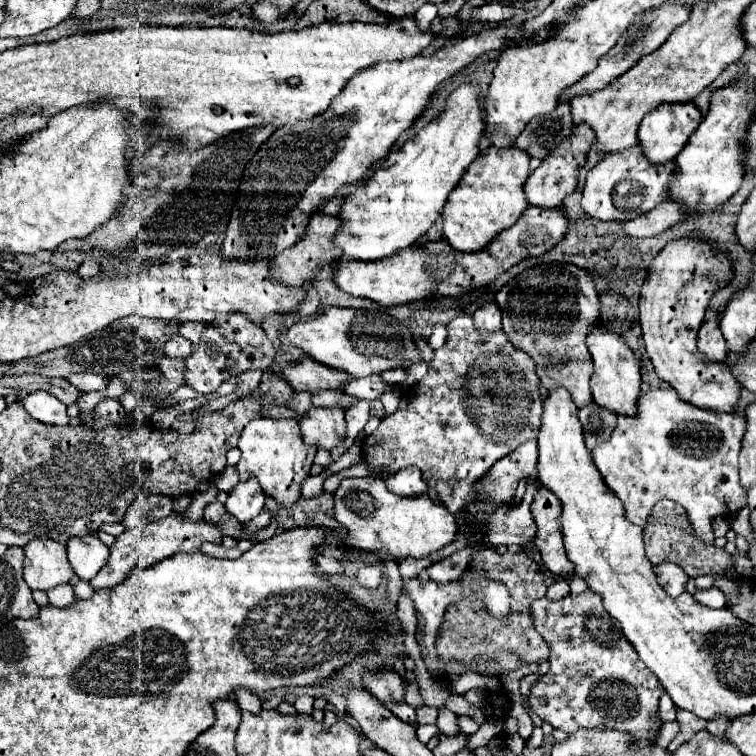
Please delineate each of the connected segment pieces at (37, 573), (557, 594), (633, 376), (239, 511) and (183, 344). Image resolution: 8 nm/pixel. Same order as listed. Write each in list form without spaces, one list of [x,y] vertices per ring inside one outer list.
[[[34,538],[24,546],[24,580],[32,590],[50,590],[72,578],[66,546],[50,538]]]
[[[570,578],[568,580],[558,580],[552,586],[548,586],[546,598],[548,600],[558,600],[558,598],[564,598],[568,592],[570,592]]]
[[[596,322],[590,326],[586,346],[594,360],[594,374],[590,378],[594,402],[616,414],[634,414],[636,398],[640,396],[640,362],[634,356],[634,352],[628,348],[626,338],[614,332],[608,324]]]
[[[256,478],[238,482],[226,500],[226,510],[232,516],[236,516],[242,524],[258,516],[262,508],[264,508],[264,492],[260,490],[260,484],[256,482]]]
[[[174,334],[168,342],[164,342],[164,354],[172,356],[172,358],[186,358],[192,352],[192,344],[190,340]]]

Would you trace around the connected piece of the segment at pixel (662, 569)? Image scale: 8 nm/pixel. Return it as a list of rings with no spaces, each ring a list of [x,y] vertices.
[[[658,564],[658,566],[654,566],[654,572],[658,576],[658,582],[664,586],[664,590],[672,598],[686,592],[686,584],[688,584],[690,576],[684,574],[684,570],[680,570],[680,566],[676,566],[676,564]]]

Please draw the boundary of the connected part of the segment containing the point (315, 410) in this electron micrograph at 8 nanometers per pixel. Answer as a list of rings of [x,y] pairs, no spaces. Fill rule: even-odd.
[[[312,406],[298,420],[298,424],[304,442],[314,444],[318,448],[332,450],[346,436],[346,420],[344,420],[344,410],[340,406],[330,406],[330,408]]]

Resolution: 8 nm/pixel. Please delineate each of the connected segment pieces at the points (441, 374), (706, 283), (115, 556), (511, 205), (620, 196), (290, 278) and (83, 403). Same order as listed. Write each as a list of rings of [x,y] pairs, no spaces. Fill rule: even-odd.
[[[460,314],[456,316],[450,324],[448,324],[448,332],[450,332],[450,340],[438,350],[434,352],[434,358],[430,362],[430,368],[428,368],[428,374],[414,386],[418,390],[410,390],[408,394],[408,400],[404,400],[398,410],[390,416],[384,416],[380,426],[371,435],[367,436],[362,442],[362,454],[364,461],[368,466],[372,466],[376,470],[376,476],[382,472],[382,470],[390,470],[390,472],[396,472],[396,470],[402,470],[406,466],[418,466],[424,474],[424,482],[432,488],[438,490],[438,498],[444,502],[444,506],[456,516],[460,512],[464,512],[464,508],[474,500],[474,482],[478,482],[502,456],[510,454],[512,450],[516,450],[522,442],[526,440],[532,440],[536,438],[538,430],[540,430],[540,412],[542,412],[542,398],[540,398],[540,380],[536,376],[536,368],[534,368],[534,360],[528,358],[528,354],[516,346],[512,346],[512,342],[508,340],[508,336],[504,334],[504,330],[498,330],[498,332],[484,332],[484,330],[478,330],[474,326],[474,318],[472,314]]]
[[[686,238],[666,244],[666,248],[652,260],[650,274],[642,286],[640,326],[642,326],[646,354],[652,360],[658,378],[668,382],[684,402],[690,402],[710,412],[734,412],[740,400],[740,384],[732,378],[730,370],[724,364],[708,360],[696,348],[698,328],[704,322],[704,312],[712,298],[712,290],[716,290],[720,282],[728,282],[728,258],[724,258],[724,254],[712,254],[712,248],[704,246],[704,242]]]
[[[170,514],[166,518],[152,520],[146,526],[132,528],[132,530],[128,530],[116,538],[116,542],[110,546],[108,564],[90,580],[90,584],[94,590],[112,588],[112,586],[120,584],[132,568],[148,568],[154,562],[160,562],[160,560],[164,560],[176,552],[196,552],[196,550],[200,550],[202,542],[206,542],[206,540],[220,544],[222,542],[220,526],[216,526],[216,524],[212,526],[206,520],[192,522],[180,514]]]
[[[516,146],[508,148],[486,148],[480,156],[468,166],[460,186],[452,190],[448,202],[442,210],[444,218],[444,240],[460,252],[478,252],[482,250],[500,230],[510,228],[522,212],[528,208],[522,186],[530,174],[528,168],[530,156]]]
[[[634,146],[634,150],[622,150],[620,154],[606,154],[588,172],[582,192],[584,212],[598,220],[632,220],[668,200],[668,174],[672,174],[672,166],[648,166],[638,146]]]
[[[318,212],[312,214],[304,236],[294,246],[282,250],[276,258],[270,260],[270,276],[288,286],[302,286],[308,280],[312,280],[316,268],[330,266],[330,264],[334,266],[340,260],[340,250],[336,250],[336,246],[332,246],[334,232],[336,232],[336,216],[318,214]]]
[[[82,392],[82,394],[78,396],[76,404],[78,404],[80,412],[92,412],[102,398],[104,398],[102,392]]]

